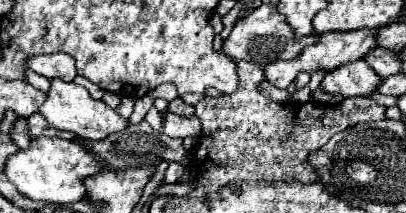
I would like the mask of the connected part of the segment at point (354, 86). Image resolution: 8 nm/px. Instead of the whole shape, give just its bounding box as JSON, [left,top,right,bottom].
[320,59,382,99]

